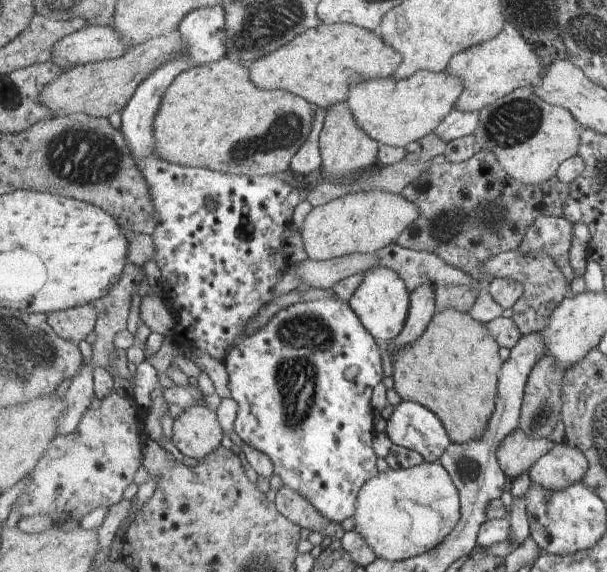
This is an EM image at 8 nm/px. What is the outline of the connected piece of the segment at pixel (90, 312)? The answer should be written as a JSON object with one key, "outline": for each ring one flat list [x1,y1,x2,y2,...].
{"outline":[[94,303,49,313,49,324,60,337,75,343,84,341,95,331,98,310]]}

